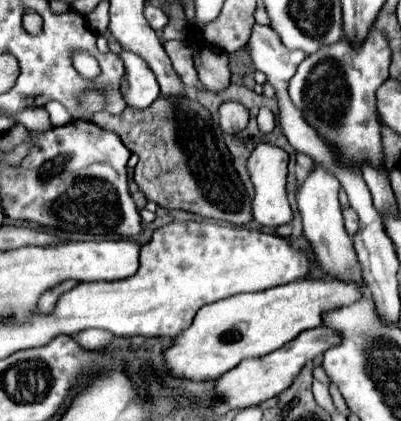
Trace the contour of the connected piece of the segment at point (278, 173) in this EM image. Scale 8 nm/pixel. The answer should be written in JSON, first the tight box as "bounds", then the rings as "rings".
{"bounds":[247,142,293,228],"rings":[[[261,142],[255,146],[247,160],[247,170],[255,188],[255,198],[253,198],[253,220],[257,220],[261,226],[267,228],[277,228],[281,224],[291,224],[293,212],[287,200],[287,164],[289,164],[289,154],[269,142]]]}

